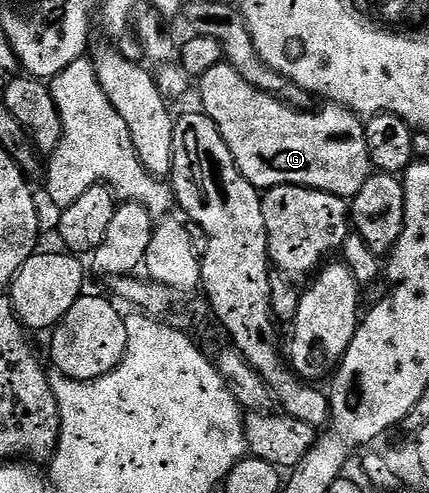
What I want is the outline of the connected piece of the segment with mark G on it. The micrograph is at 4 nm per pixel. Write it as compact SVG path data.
M220 63L212 66L212 70L208 70L200 77L198 92L202 95L202 104L200 104L201 111L206 113L207 118L214 123L220 130L220 134L224 138L224 142L228 146L228 150L232 150L232 158L236 162L236 166L244 174L244 178L248 178L248 182L254 185L259 190L269 190L271 188L278 188L282 184L299 184L301 188L315 188L321 192L331 192L343 198L353 198L360 190L360 186L364 186L364 182L368 182L368 178L372 174L370 166L370 159L368 158L368 142L366 141L366 126L365 123L354 113L348 111L346 108L337 106L325 106L319 112L306 112L310 110L299 110L290 107L289 104L282 103L277 95L269 92L261 92L252 86L242 77L239 72L228 63Z

